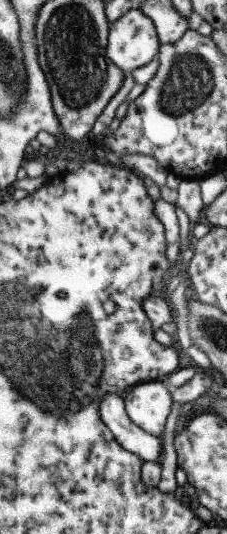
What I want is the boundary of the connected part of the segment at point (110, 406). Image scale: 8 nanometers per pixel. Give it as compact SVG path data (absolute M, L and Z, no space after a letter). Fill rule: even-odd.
M108 393L100 406L100 416L122 449L129 451L143 462L157 462L163 451L161 437L143 431L131 421L126 412L123 395Z

